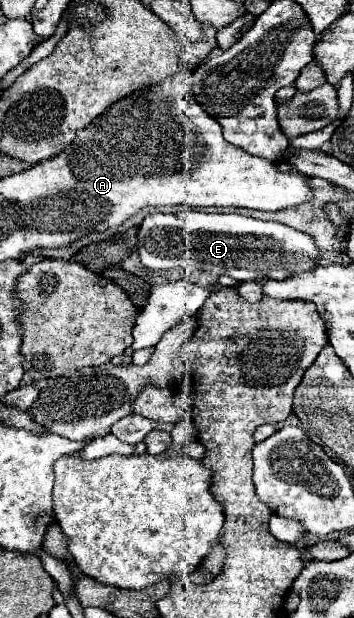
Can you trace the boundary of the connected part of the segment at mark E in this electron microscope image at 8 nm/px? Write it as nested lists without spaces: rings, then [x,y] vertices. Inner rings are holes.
[[[181,210],[177,214],[151,214],[139,226],[141,262],[151,270],[197,268],[243,280],[287,280],[319,268],[315,238],[279,222],[263,222],[241,214],[205,214]]]

